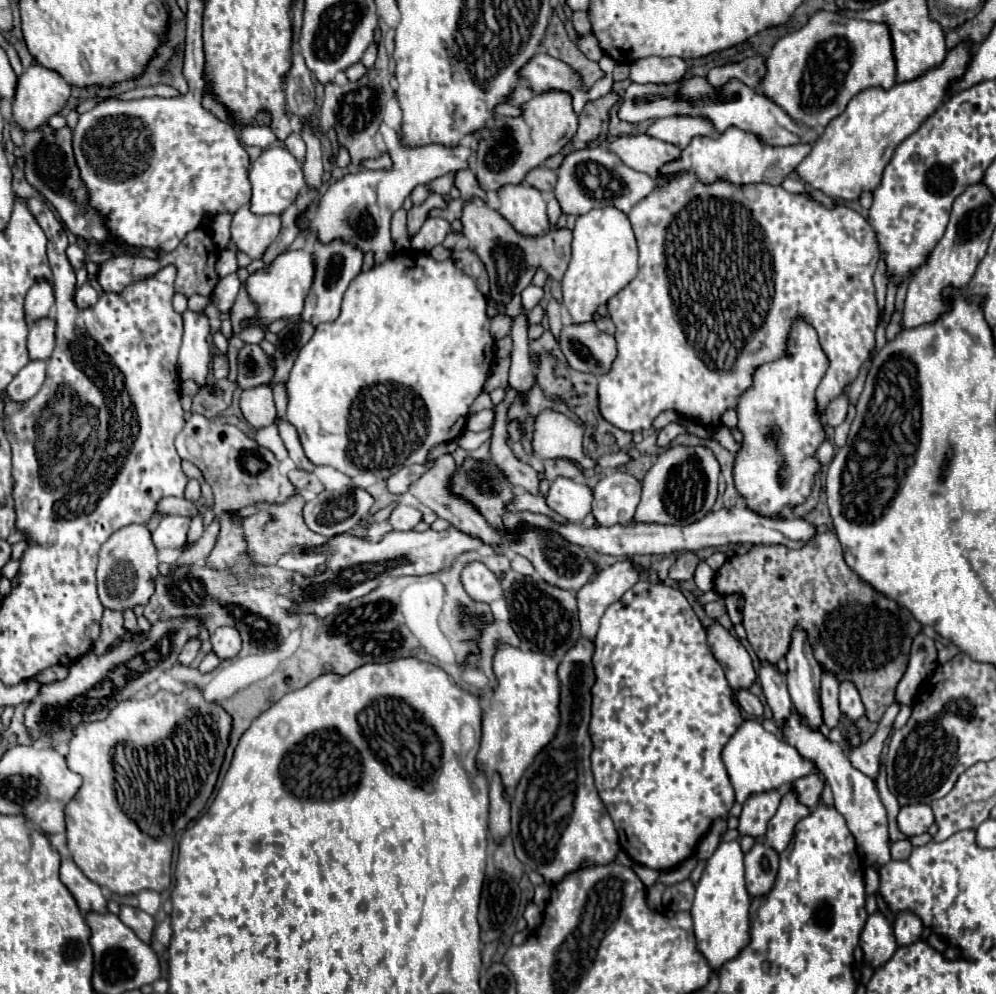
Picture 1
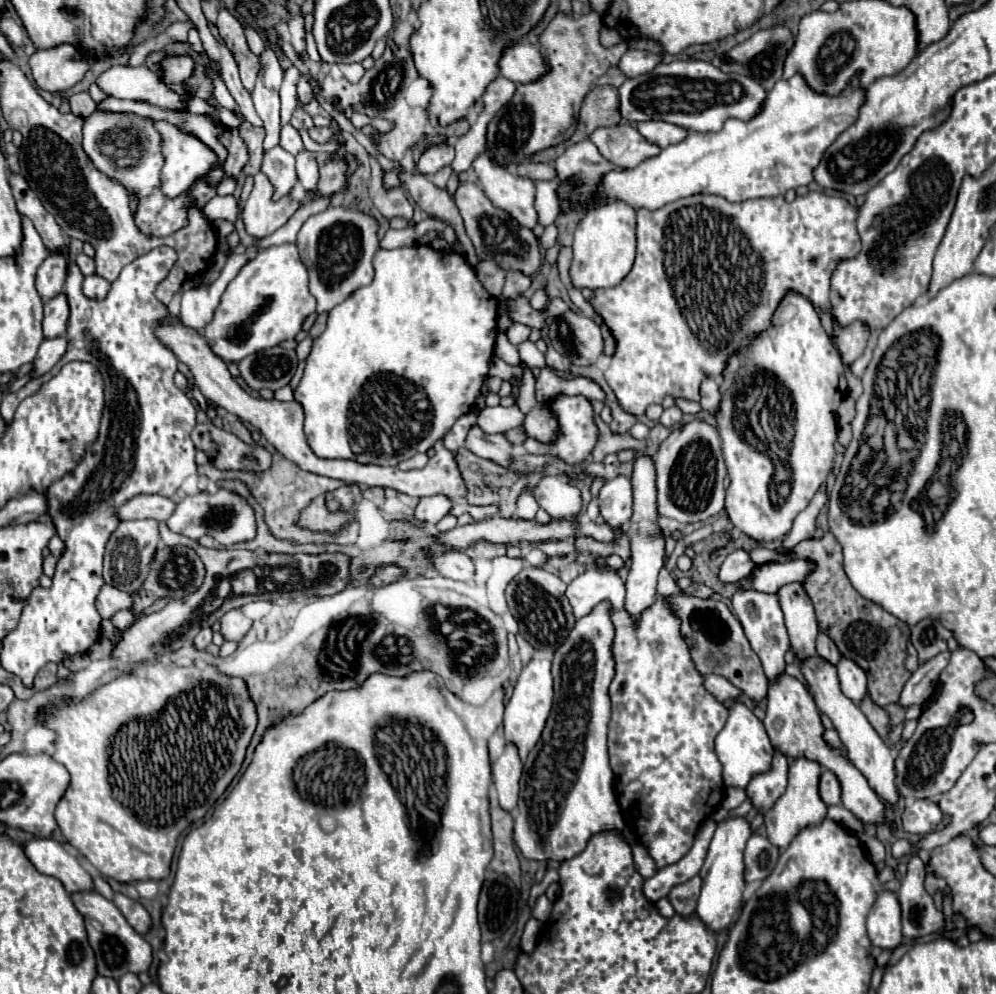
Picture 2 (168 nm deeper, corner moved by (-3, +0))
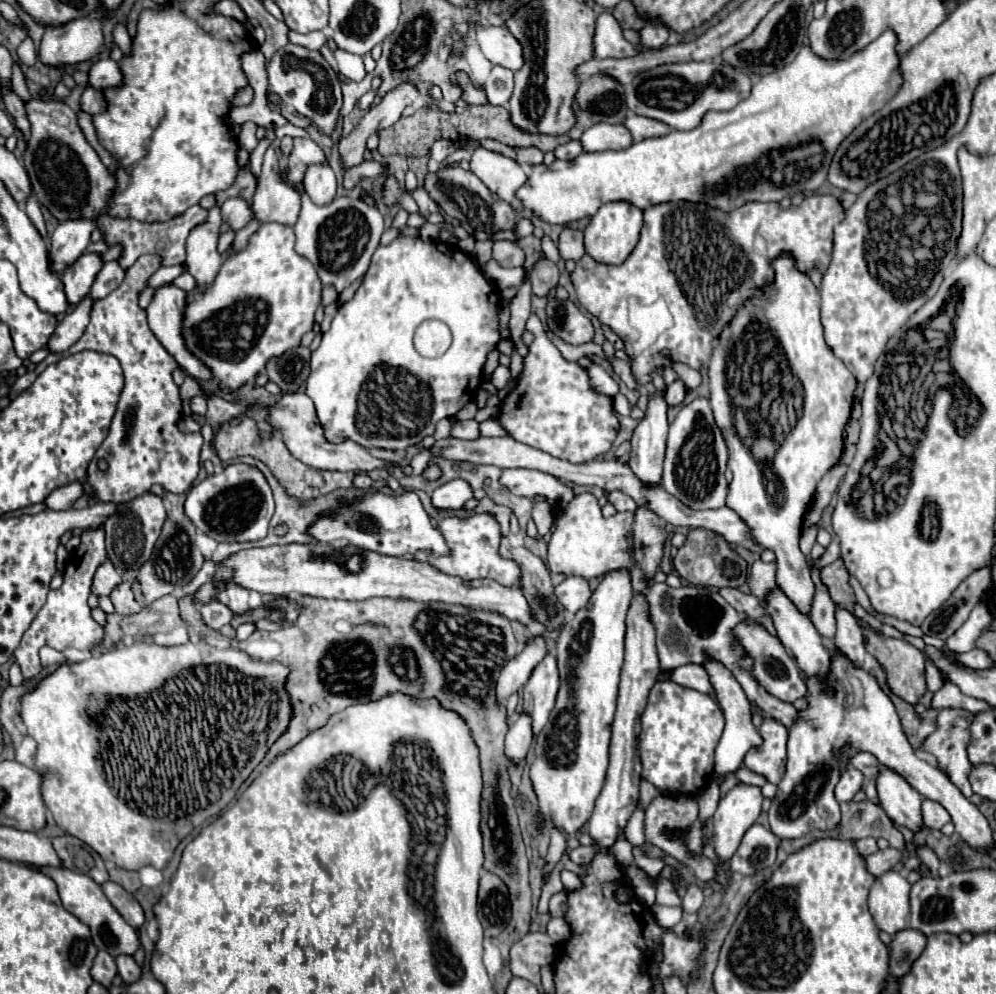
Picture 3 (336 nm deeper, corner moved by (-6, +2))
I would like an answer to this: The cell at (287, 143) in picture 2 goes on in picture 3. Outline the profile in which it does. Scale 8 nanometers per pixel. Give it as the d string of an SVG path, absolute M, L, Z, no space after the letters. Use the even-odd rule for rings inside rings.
M297 137L295 139L295 147L289 155L289 181L291 183L297 183L299 189L301 187L301 181L303 181L303 173L307 169L307 165L311 163L325 163L325 155L323 155L323 149L313 141L313 139L301 139Z

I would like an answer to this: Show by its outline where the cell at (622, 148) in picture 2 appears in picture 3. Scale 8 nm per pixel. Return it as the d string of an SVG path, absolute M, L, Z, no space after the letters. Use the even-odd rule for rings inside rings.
M599 123L581 135L581 143L585 151L621 151L633 145L633 137L625 125Z

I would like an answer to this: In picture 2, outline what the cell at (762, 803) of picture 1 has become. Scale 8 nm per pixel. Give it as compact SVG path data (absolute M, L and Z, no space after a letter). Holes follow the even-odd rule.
M774 751L770 771L754 775L746 787L754 807L758 807L764 813L766 809L770 809L770 805L774 805L774 801L782 795L782 789L786 789L786 773L788 757L780 751Z

